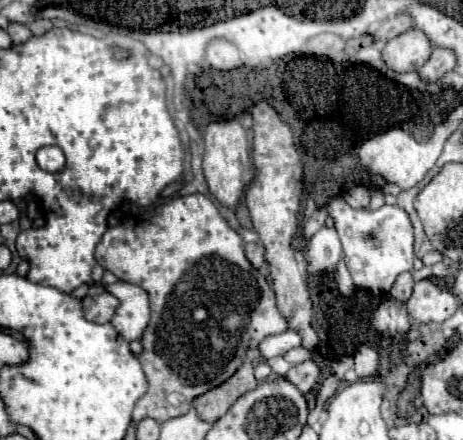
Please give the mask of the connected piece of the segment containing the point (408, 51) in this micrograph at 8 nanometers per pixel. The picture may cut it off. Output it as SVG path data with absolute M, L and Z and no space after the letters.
M417 29L393 37L381 51L385 65L397 73L419 71L431 55L431 41Z

